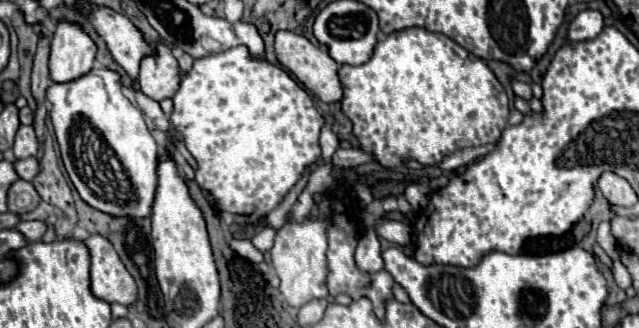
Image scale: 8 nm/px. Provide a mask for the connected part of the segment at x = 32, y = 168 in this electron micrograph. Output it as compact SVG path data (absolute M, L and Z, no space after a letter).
M24 158L24 160L16 160L16 172L22 180L32 182L34 176L40 172L40 162L36 158Z

